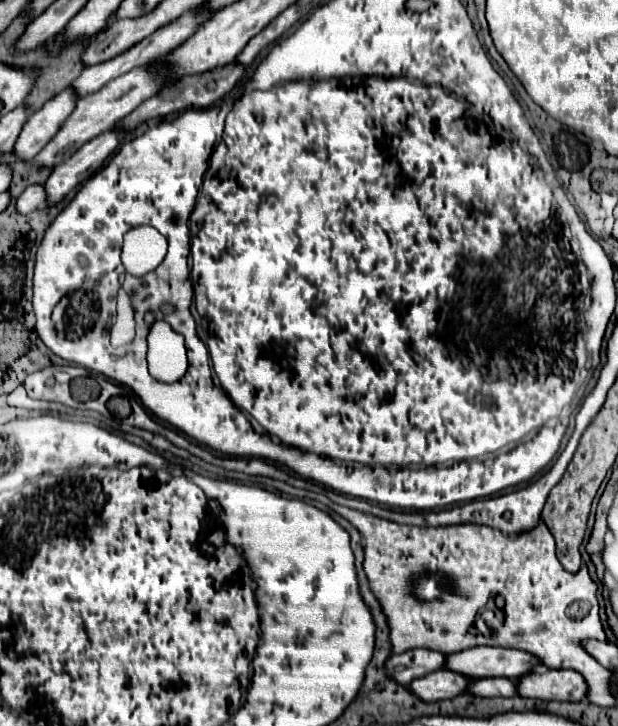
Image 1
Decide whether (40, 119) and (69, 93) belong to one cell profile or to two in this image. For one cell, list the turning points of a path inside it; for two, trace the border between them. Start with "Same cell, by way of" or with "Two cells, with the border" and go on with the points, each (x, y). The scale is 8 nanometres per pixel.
Same cell, by way of (53, 111)

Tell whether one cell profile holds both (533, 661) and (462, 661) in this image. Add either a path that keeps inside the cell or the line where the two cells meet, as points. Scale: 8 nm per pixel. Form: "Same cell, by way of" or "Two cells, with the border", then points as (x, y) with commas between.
Same cell, by way of (499, 667)

